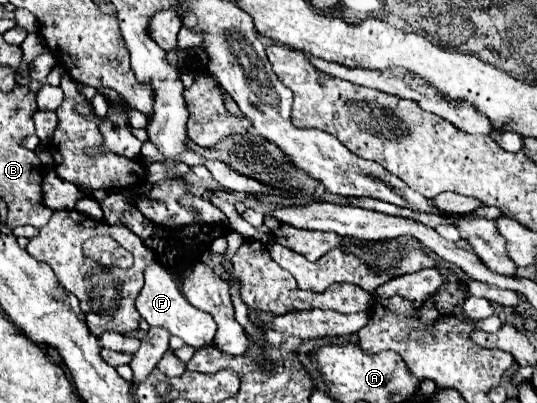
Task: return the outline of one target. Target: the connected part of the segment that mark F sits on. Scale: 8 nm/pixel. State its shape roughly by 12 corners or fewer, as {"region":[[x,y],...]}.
{"region":[[158,262],[144,268],[136,310],[196,350],[216,334],[212,316],[184,300]]}

